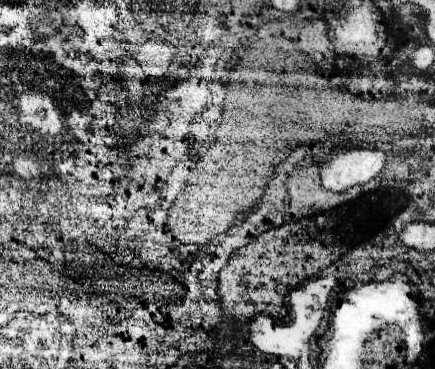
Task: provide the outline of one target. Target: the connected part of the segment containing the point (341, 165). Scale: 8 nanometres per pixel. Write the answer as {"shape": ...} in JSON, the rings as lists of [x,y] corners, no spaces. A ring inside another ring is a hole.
{"shape":[[[342,149],[322,165],[322,185],[328,191],[346,191],[354,185],[368,183],[384,169],[386,153],[378,149]]]}

